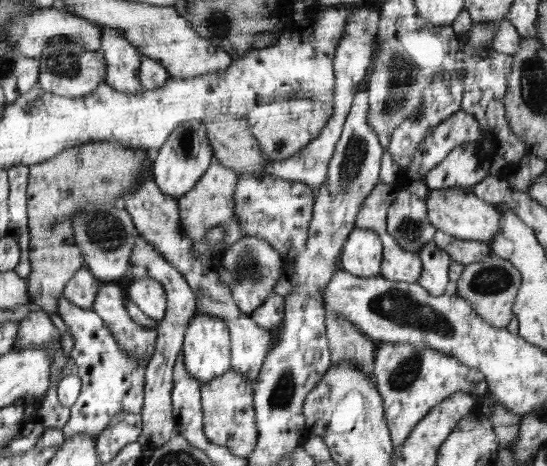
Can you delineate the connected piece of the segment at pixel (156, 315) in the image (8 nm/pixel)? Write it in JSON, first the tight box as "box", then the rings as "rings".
{"box":[125,278,169,323],"rings":[[[153,278],[130,279],[125,287],[128,299],[133,299],[147,317],[158,323],[165,317],[169,296],[162,283]]]}

